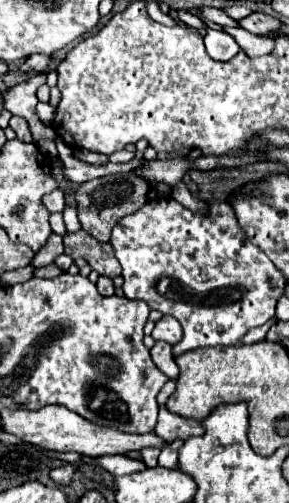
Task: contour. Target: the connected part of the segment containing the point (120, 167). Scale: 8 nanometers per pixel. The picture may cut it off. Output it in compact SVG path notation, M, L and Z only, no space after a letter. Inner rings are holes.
M60 137L56 139L56 149L58 149L60 159L64 161L64 175L70 181L74 181L76 185L86 183L86 181L92 181L96 177L104 177L104 175L124 175L124 173L129 173L142 165L142 160L137 158L122 164L106 163L106 165L88 165L88 163L82 163L82 161L78 161L72 155L72 147L66 145Z

